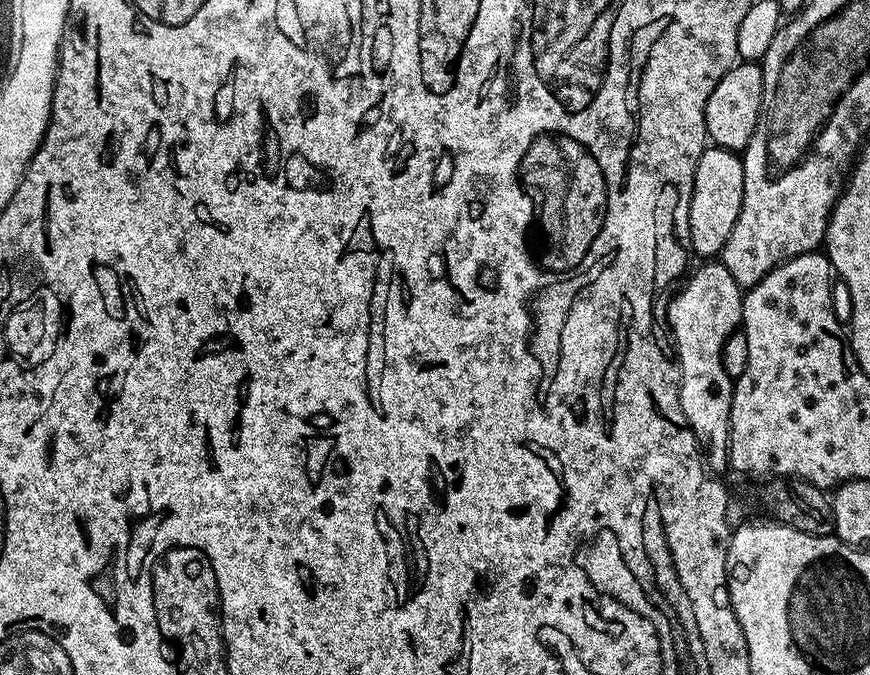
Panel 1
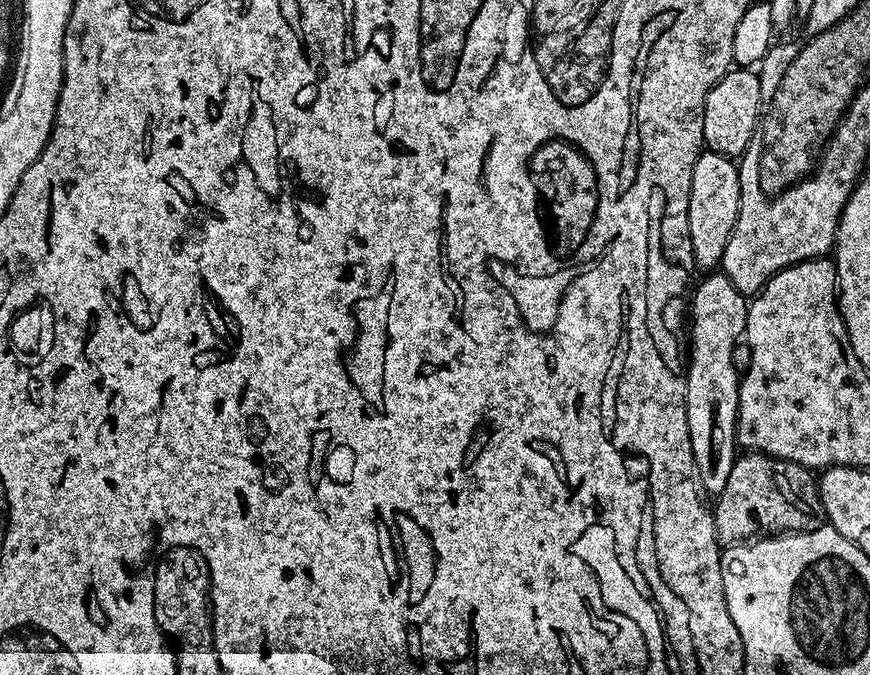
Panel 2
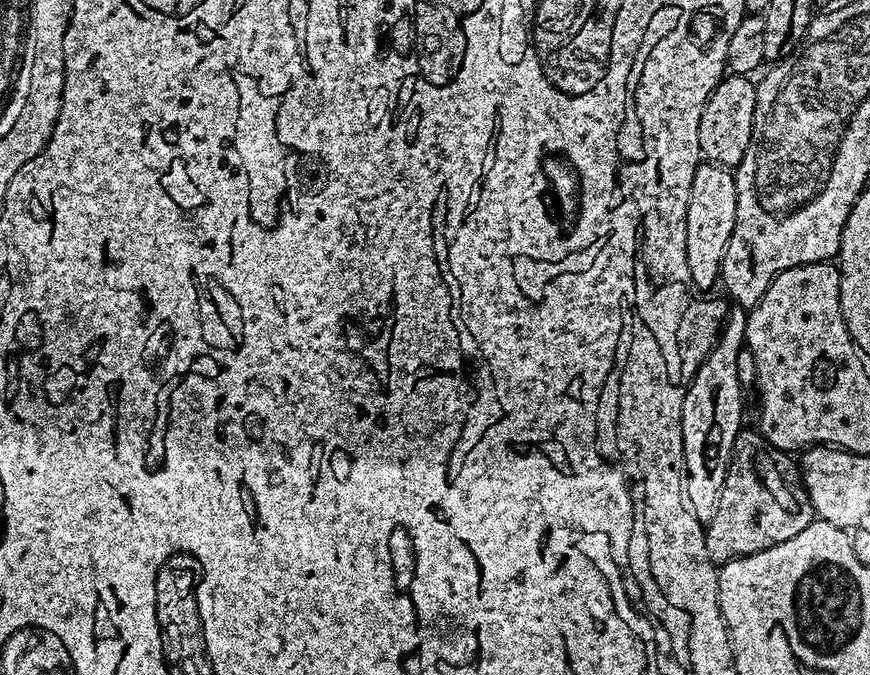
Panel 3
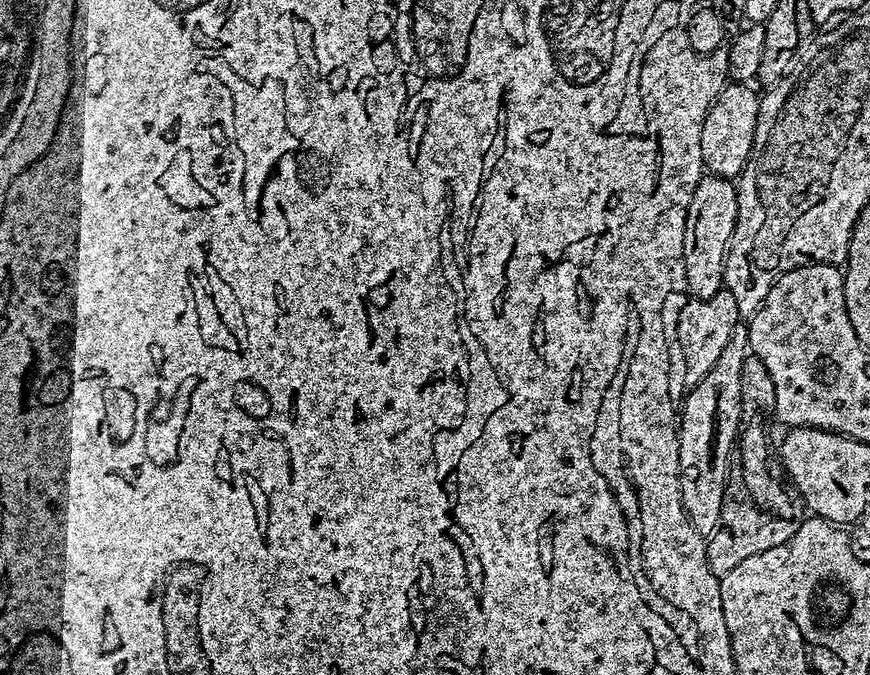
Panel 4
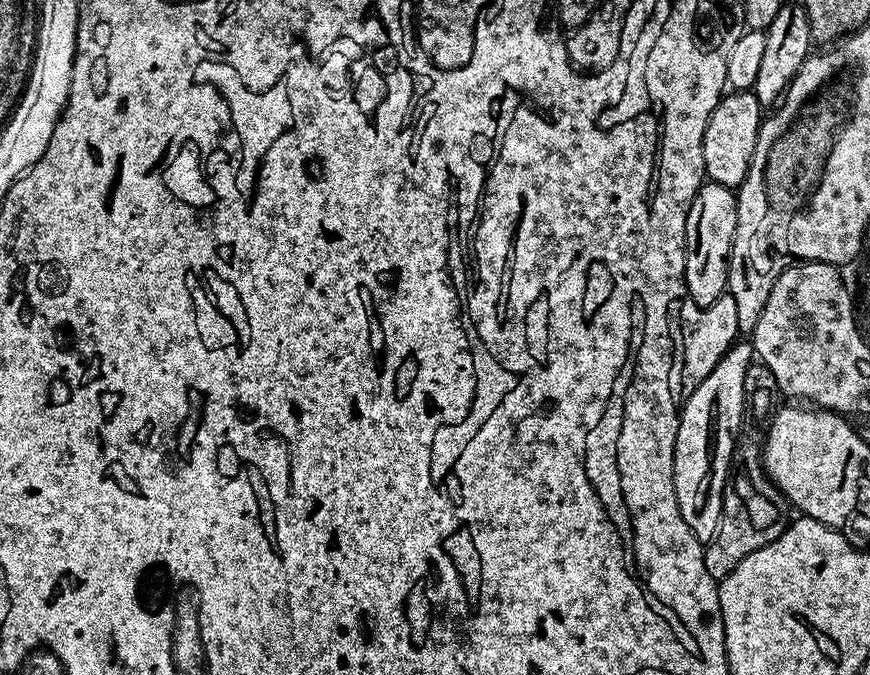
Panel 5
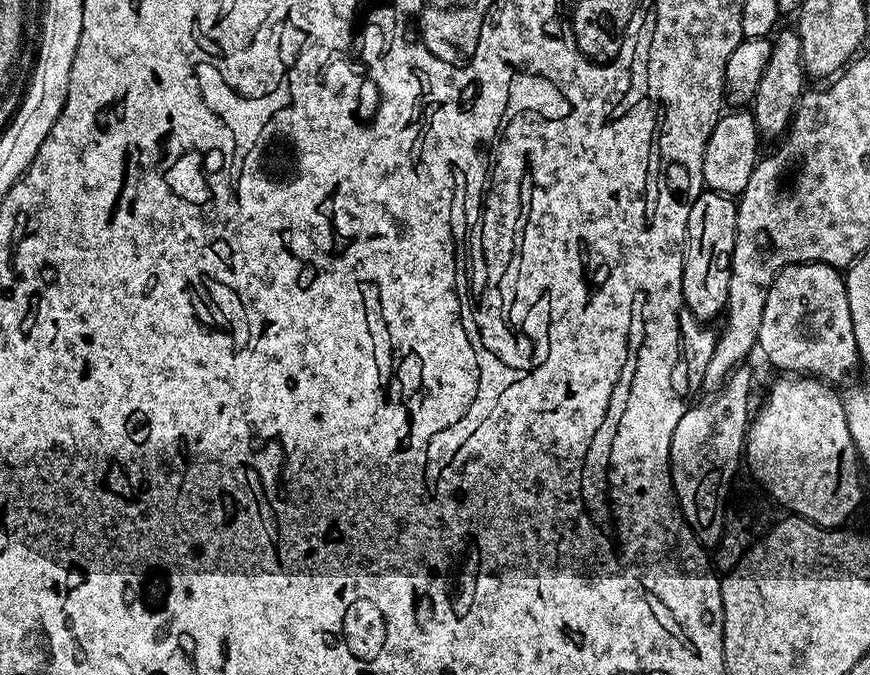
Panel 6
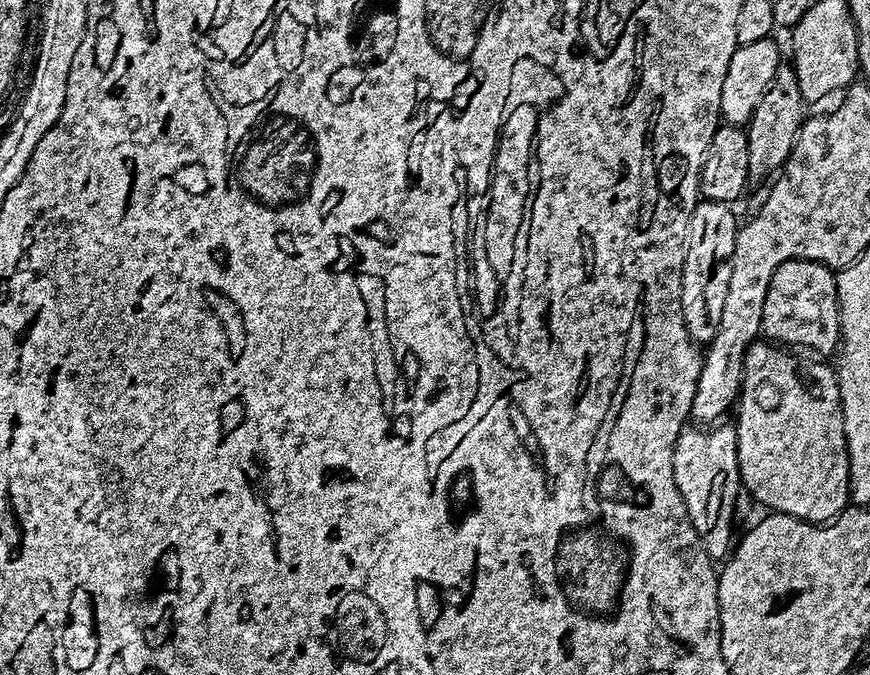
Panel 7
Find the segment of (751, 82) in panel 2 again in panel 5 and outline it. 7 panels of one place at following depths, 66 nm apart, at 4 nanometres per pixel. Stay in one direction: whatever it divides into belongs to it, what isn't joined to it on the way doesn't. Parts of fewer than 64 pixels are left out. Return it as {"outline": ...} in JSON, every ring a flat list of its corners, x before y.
{"outline":[[732,90,721,98,714,114,710,114,710,122,702,140,704,175,711,183,733,190,739,189,754,158,754,146,758,142,761,119,760,103,751,90]]}

